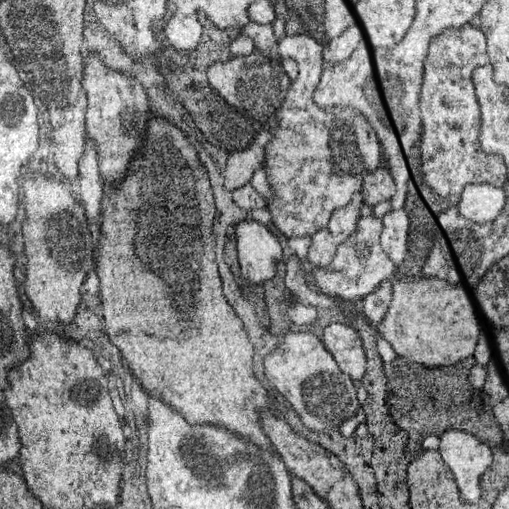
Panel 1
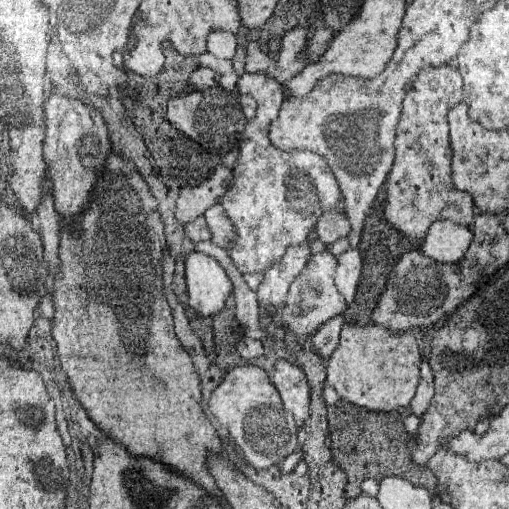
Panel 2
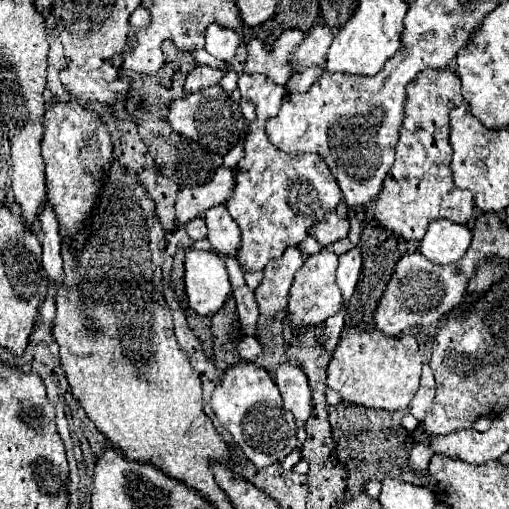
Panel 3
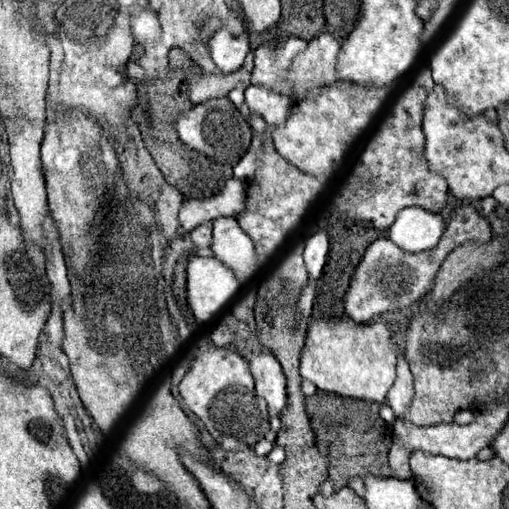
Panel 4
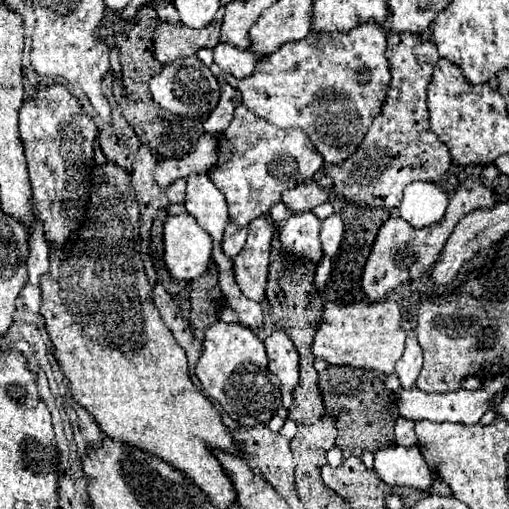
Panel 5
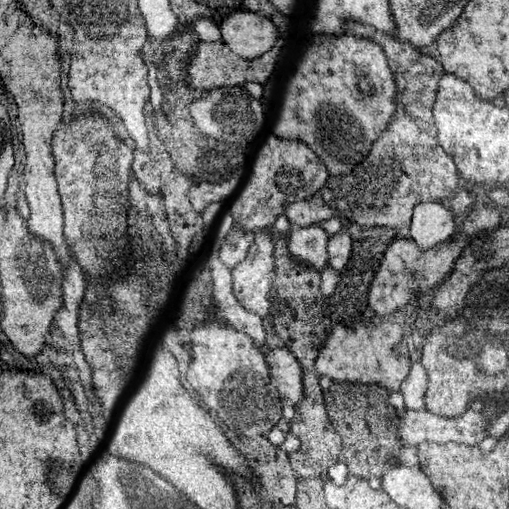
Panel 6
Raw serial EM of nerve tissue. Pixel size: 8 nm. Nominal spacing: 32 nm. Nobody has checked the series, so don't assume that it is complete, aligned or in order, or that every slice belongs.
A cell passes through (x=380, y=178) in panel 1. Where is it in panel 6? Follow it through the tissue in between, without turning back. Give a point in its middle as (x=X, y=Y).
(x=305, y=213)

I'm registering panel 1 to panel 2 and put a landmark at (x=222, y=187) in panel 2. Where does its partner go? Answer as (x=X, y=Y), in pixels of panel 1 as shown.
(x=268, y=152)

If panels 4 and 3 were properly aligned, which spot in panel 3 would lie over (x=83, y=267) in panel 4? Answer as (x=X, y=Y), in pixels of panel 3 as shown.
(x=80, y=260)

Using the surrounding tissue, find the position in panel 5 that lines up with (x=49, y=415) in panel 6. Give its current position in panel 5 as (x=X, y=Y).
(x=23, y=397)

